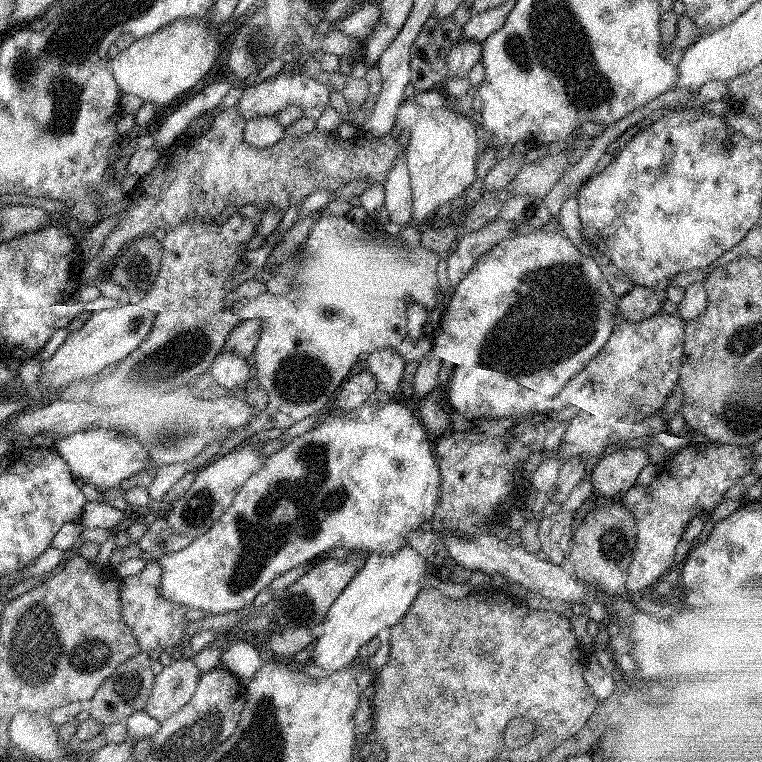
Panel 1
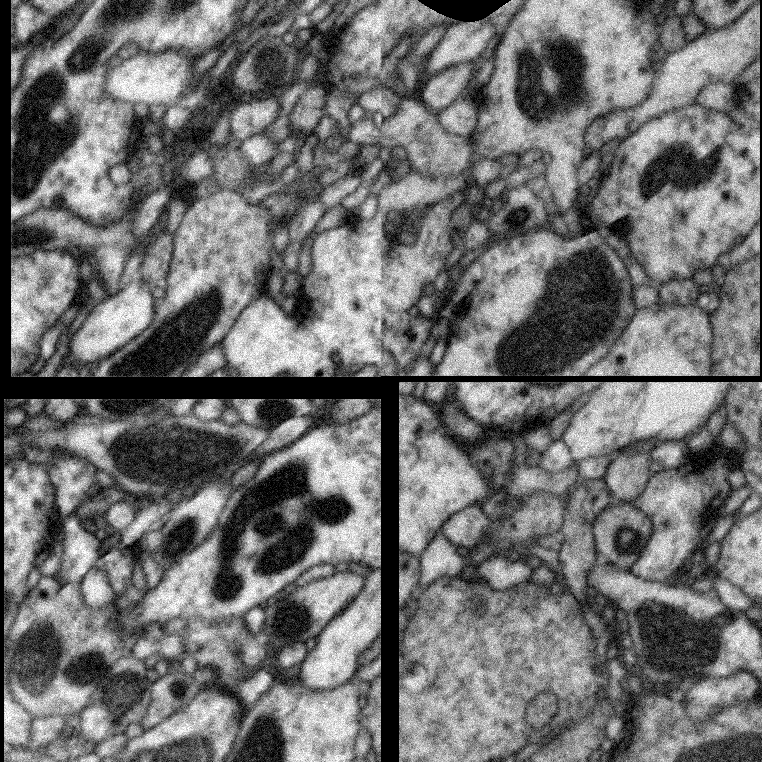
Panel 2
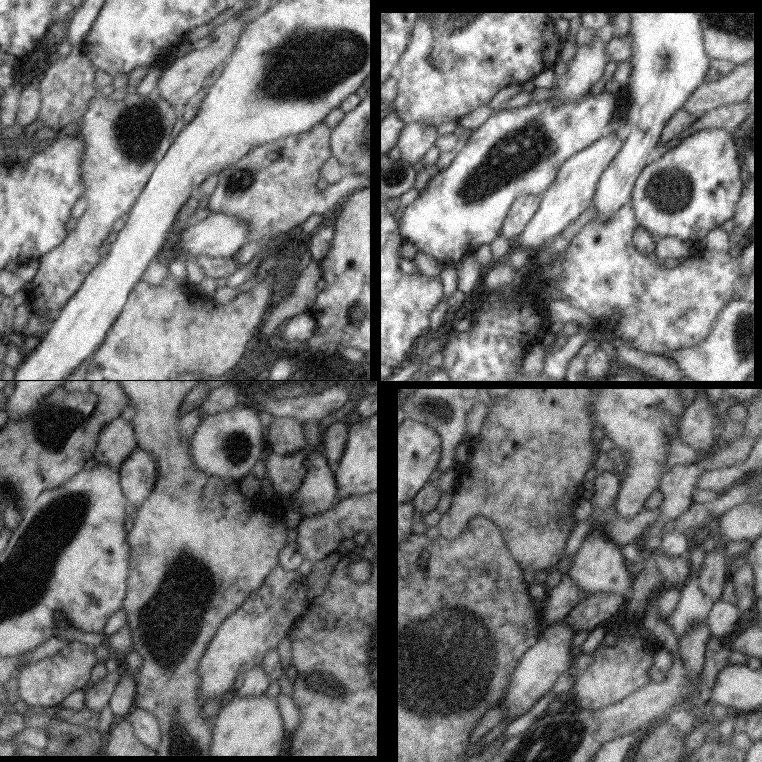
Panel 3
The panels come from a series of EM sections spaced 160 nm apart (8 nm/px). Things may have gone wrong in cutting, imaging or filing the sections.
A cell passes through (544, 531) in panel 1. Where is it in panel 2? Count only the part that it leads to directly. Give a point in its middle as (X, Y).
(577, 556)

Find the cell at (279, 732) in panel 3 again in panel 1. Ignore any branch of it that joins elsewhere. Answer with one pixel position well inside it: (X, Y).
(379, 597)

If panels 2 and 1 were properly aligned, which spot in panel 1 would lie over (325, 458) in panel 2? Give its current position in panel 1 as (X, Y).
(323, 452)

